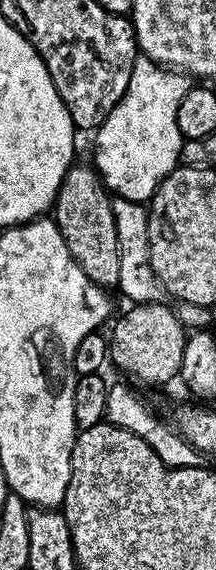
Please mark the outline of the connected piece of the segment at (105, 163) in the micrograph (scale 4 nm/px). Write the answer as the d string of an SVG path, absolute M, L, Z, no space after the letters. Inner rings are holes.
M138 55L133 64L131 79L127 83L127 91L115 103L115 107L107 115L105 122L95 131L97 146L93 149L92 164L101 176L106 189L114 198L123 200L148 202L161 188L161 181L171 175L181 161L183 138L179 131L179 103L183 103L183 95L191 88L189 74L155 63L149 57Z

